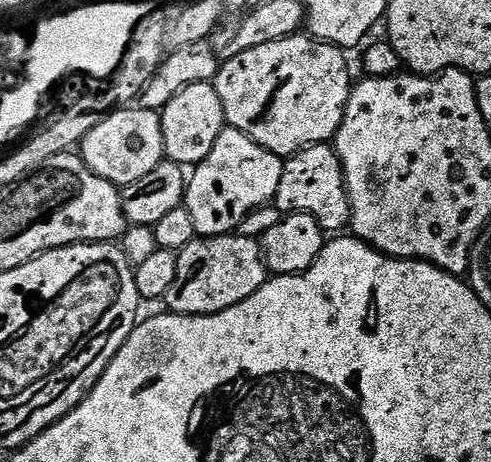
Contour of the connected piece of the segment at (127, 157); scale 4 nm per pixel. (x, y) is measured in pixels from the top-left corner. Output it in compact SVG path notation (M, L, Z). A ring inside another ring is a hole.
M123 106L104 115L101 126L93 126L93 130L89 130L89 134L83 139L81 155L89 171L105 178L110 184L126 186L137 182L137 178L145 178L145 174L149 174L149 170L153 170L153 166L157 166L165 158L159 113L138 106Z

